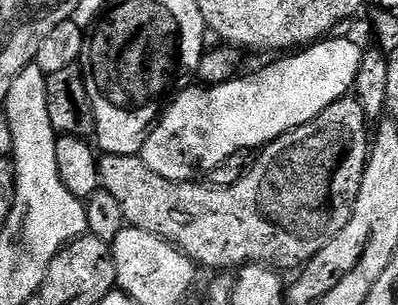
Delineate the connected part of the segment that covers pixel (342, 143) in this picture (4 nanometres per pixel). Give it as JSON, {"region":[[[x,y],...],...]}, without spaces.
{"region":[[[349,95],[326,107],[310,123],[263,146],[258,153],[260,158],[252,161],[244,177],[232,186],[162,179],[162,175],[154,175],[146,167],[143,156],[113,153],[99,158],[100,183],[104,191],[118,199],[129,226],[172,242],[197,266],[216,269],[212,271],[232,271],[246,265],[266,265],[277,271],[299,270],[350,223],[356,202],[361,200],[360,184],[370,148],[368,124],[368,114],[355,96]]]}

